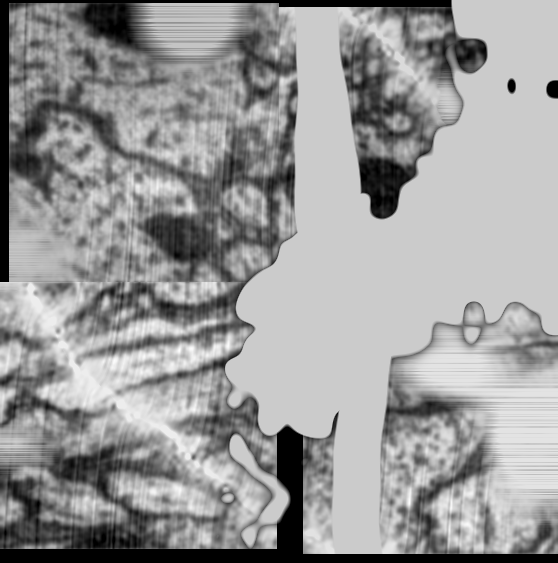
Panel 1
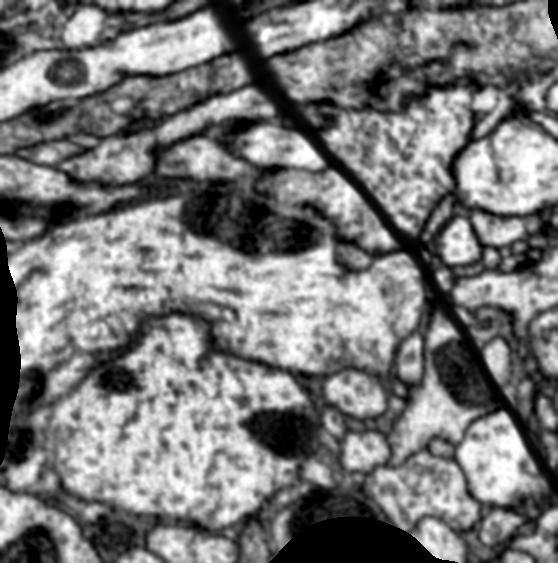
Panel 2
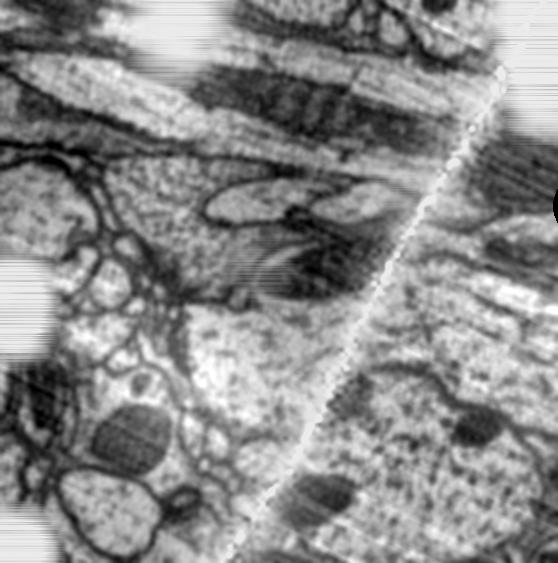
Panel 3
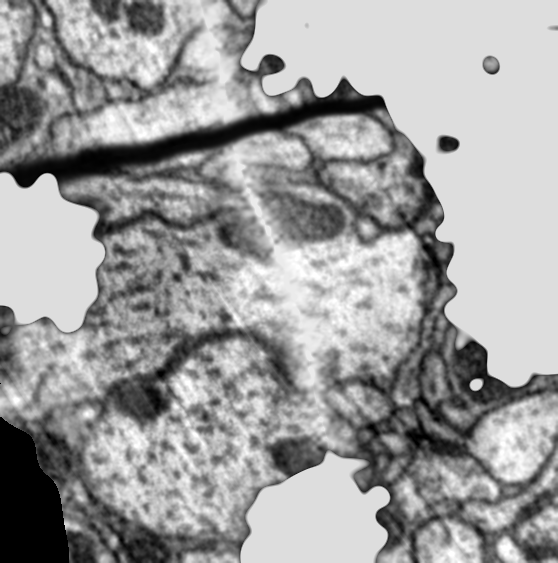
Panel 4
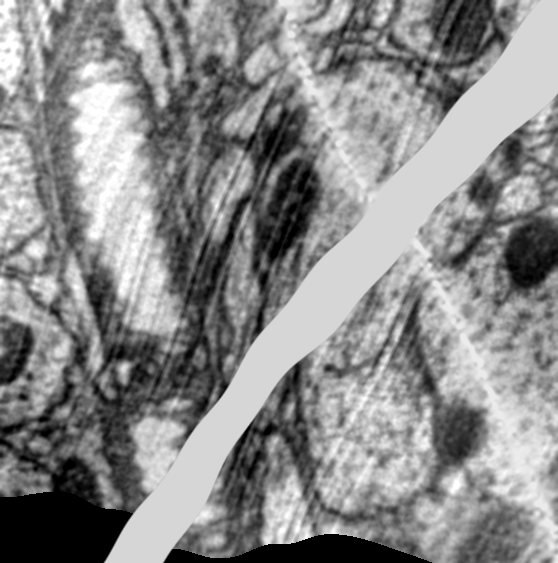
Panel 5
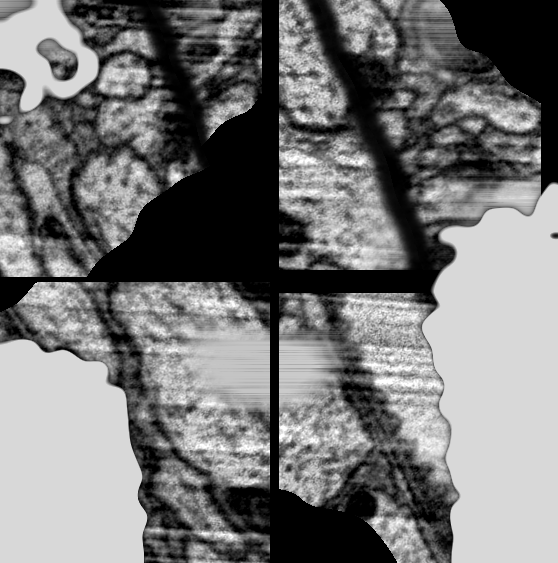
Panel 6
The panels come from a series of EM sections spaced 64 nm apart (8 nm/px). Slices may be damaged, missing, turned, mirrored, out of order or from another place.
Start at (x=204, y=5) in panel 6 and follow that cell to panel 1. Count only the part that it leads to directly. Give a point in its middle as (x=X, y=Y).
(x=381, y=195)

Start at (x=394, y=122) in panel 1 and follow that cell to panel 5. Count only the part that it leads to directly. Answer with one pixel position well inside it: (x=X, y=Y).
(x=382, y=11)

